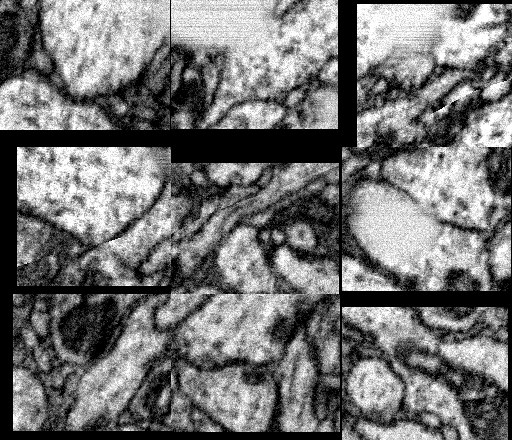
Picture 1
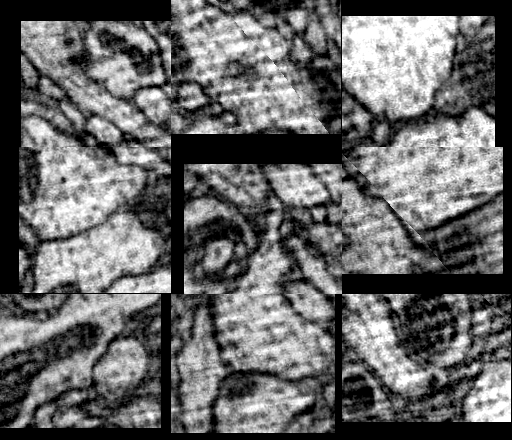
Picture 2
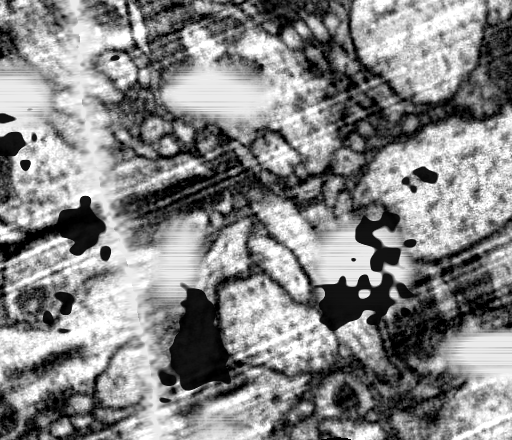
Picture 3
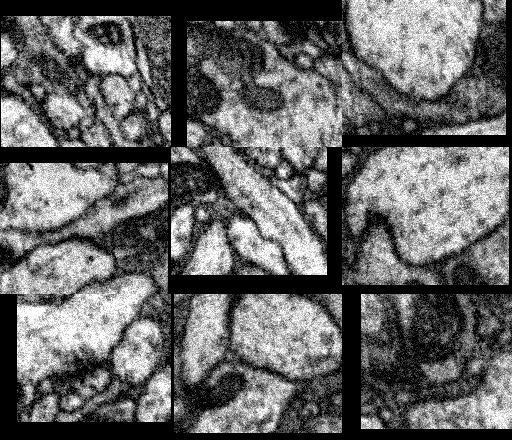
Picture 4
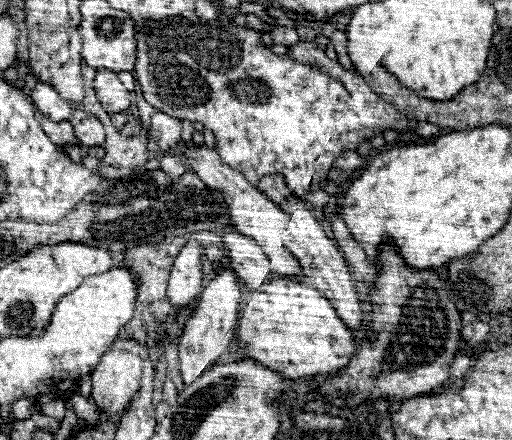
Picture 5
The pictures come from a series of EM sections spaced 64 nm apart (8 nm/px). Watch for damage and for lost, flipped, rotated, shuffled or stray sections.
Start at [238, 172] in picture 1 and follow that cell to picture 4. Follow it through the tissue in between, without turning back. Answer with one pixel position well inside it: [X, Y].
[264, 148]

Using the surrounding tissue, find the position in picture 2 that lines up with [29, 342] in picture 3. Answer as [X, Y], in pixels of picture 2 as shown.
[28, 332]

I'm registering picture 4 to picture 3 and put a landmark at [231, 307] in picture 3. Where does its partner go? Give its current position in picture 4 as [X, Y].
[235, 308]

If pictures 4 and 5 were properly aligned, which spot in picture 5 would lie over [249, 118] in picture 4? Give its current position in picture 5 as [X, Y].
[229, 108]

